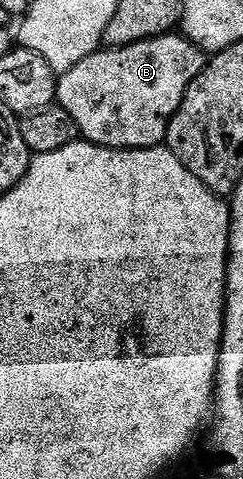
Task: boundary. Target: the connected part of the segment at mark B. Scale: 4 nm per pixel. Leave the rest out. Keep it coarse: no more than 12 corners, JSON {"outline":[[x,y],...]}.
{"outline":[[177,31],[102,47],[56,104],[104,149],[155,149],[207,54]]}

